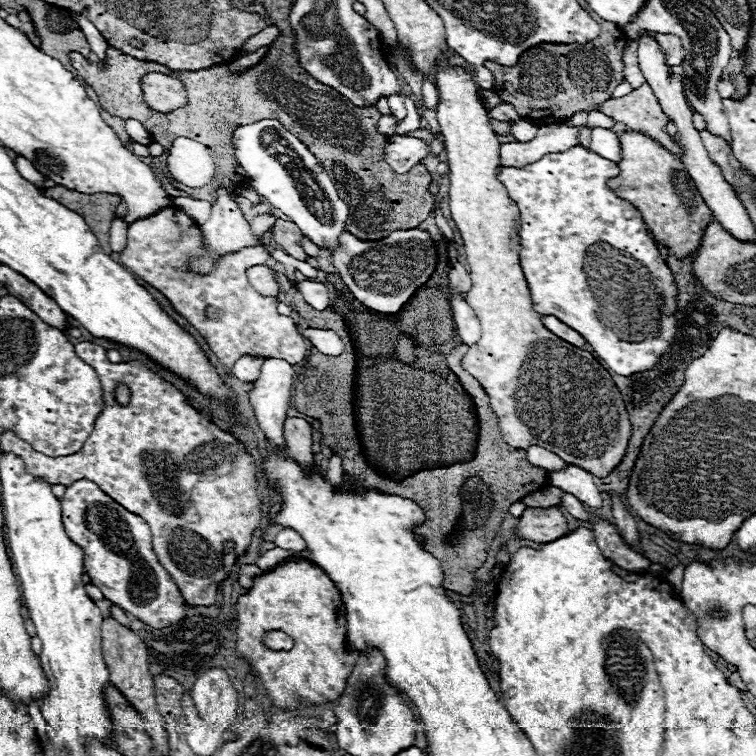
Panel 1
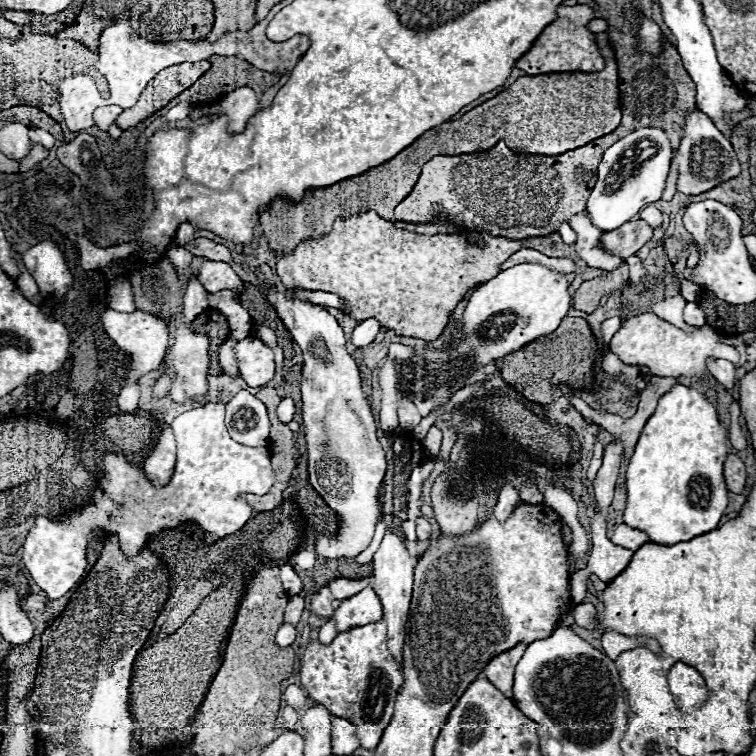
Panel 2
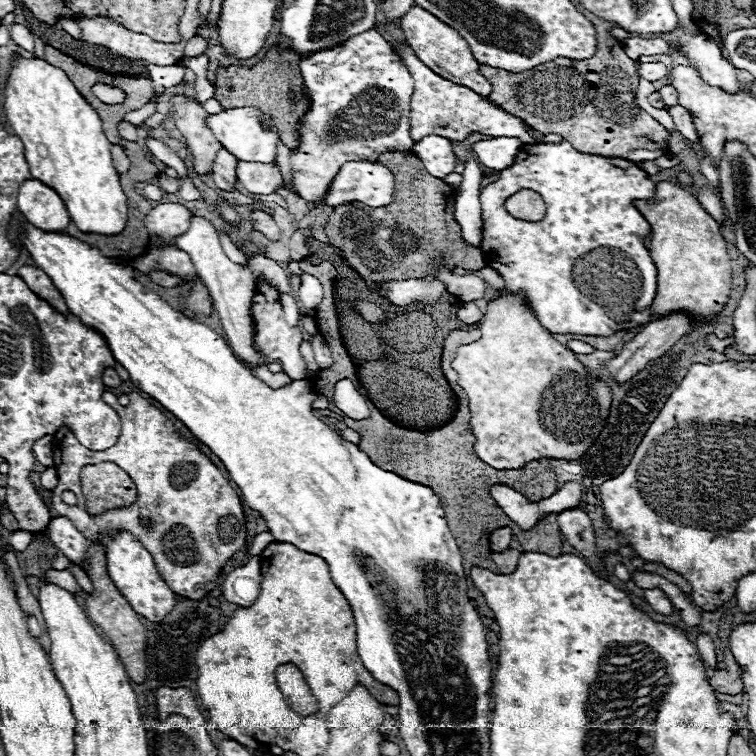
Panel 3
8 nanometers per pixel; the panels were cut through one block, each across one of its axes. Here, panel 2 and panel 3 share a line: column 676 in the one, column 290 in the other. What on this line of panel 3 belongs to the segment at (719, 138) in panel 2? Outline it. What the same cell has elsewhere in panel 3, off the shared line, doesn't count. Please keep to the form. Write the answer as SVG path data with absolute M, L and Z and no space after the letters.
M368 30L346 40L342 46L322 50L306 60L300 60L304 86L308 88L310 108L300 120L300 146L292 150L292 188L310 204L320 204L336 172L348 160L378 160L384 152L412 152L414 140L410 136L410 98L414 80L392 46L380 32Z

